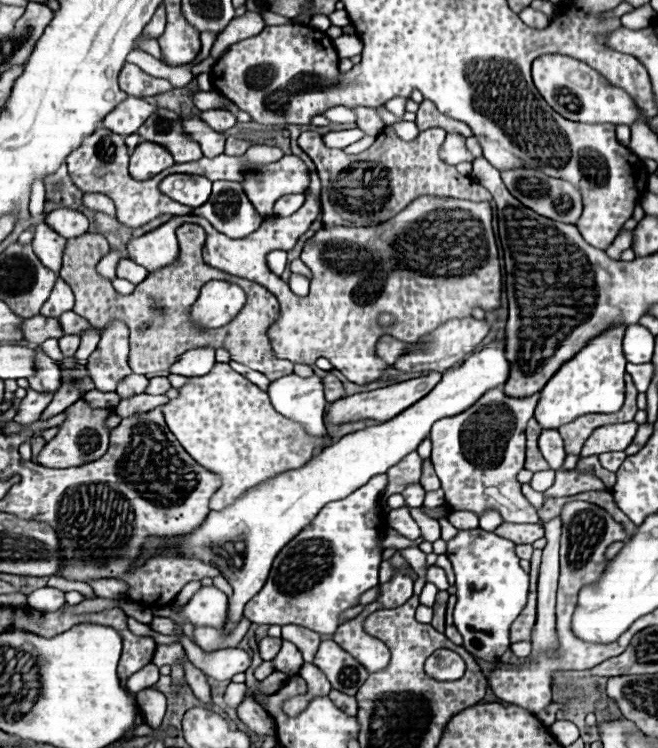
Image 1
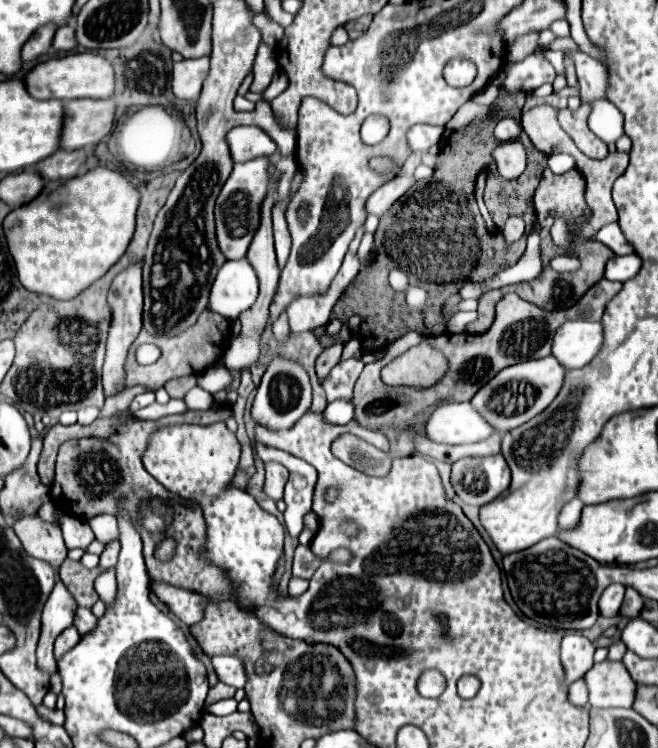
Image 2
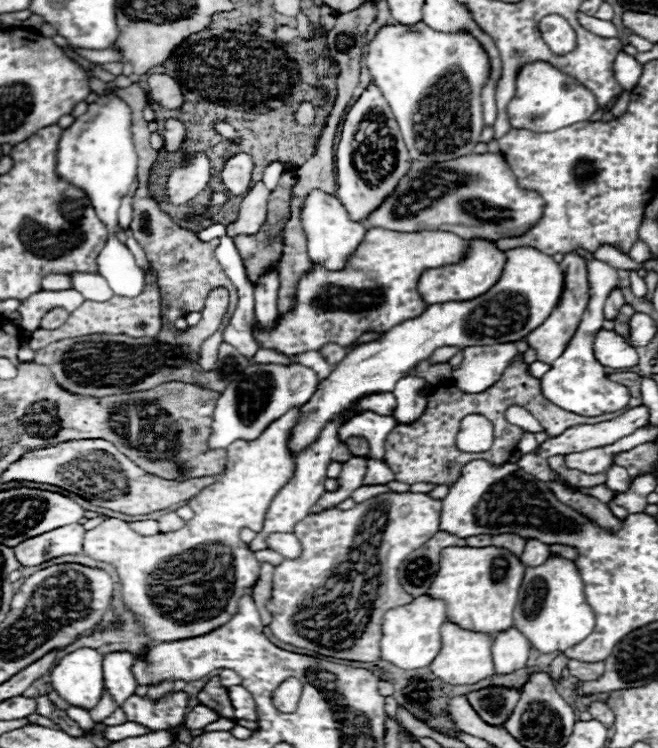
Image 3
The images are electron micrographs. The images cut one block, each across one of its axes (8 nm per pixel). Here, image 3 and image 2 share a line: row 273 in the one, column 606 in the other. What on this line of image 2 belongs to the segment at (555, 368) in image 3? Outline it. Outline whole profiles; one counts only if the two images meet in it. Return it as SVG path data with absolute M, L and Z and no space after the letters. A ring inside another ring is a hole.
M618 584L618 586L608 586L602 596L600 596L600 614L602 616L616 616L620 606L622 606L622 600L624 600L624 590L626 586Z

